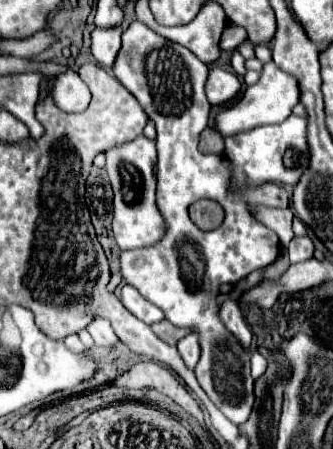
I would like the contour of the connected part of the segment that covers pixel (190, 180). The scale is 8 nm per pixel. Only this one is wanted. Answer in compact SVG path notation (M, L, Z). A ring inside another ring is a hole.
M134 20L124 32L122 32L122 48L120 48L120 82L136 96L136 100L146 110L148 118L156 124L158 138L158 186L156 186L156 206L166 222L164 236L144 248L124 250L120 254L122 262L122 276L128 284L132 284L146 300L156 304L164 310L166 318L180 328L194 328L200 336L202 344L202 356L196 366L196 378L202 386L202 390L208 394L208 398L214 402L214 406L234 424L244 424L252 412L254 404L254 380L250 376L250 354L234 342L232 334L224 328L224 324L218 318L218 306L216 306L216 294L218 286L224 282L238 282L240 278L248 276L252 270L270 266L280 248L278 236L260 224L252 208L254 206L266 206L266 208L288 208L288 192L280 184L268 183L260 188L250 188L244 192L234 192L230 186L230 162L221 155L200 154L198 152L198 136L208 126L210 116L210 102L204 94L204 82L208 76L208 66L200 62L188 48L170 42L144 26L142 22ZM200 198L210 198L222 204L226 216L224 222L212 230L204 232L200 230L188 216L188 206Z

